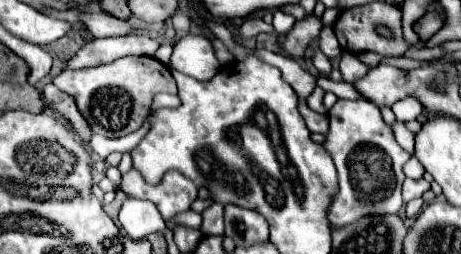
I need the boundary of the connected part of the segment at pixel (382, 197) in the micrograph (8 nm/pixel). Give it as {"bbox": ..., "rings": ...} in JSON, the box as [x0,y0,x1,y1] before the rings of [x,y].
{"bbox":[324,99,412,227],"rings":[[[338,99],[336,105],[328,111],[328,119],[330,131],[326,133],[324,147],[332,155],[338,169],[340,189],[328,209],[330,225],[344,227],[364,215],[398,213],[398,209],[404,205],[400,189],[406,175],[402,167],[412,155],[396,143],[392,129],[382,121],[380,109],[376,109],[366,99]]]}

